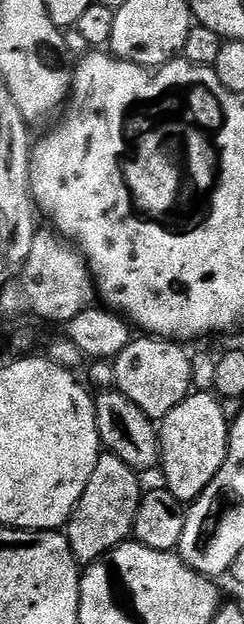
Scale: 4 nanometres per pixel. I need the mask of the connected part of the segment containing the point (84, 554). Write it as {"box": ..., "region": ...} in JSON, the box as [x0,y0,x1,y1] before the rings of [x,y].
{"box":[66,452,142,562],"region":[[[101,452],[94,475],[90,475],[90,483],[86,483],[86,491],[82,491],[82,499],[78,499],[76,510],[66,526],[66,536],[77,562],[99,561],[104,554],[133,536],[142,496],[140,481],[136,477],[139,477],[137,470],[122,463],[118,455]]]}

